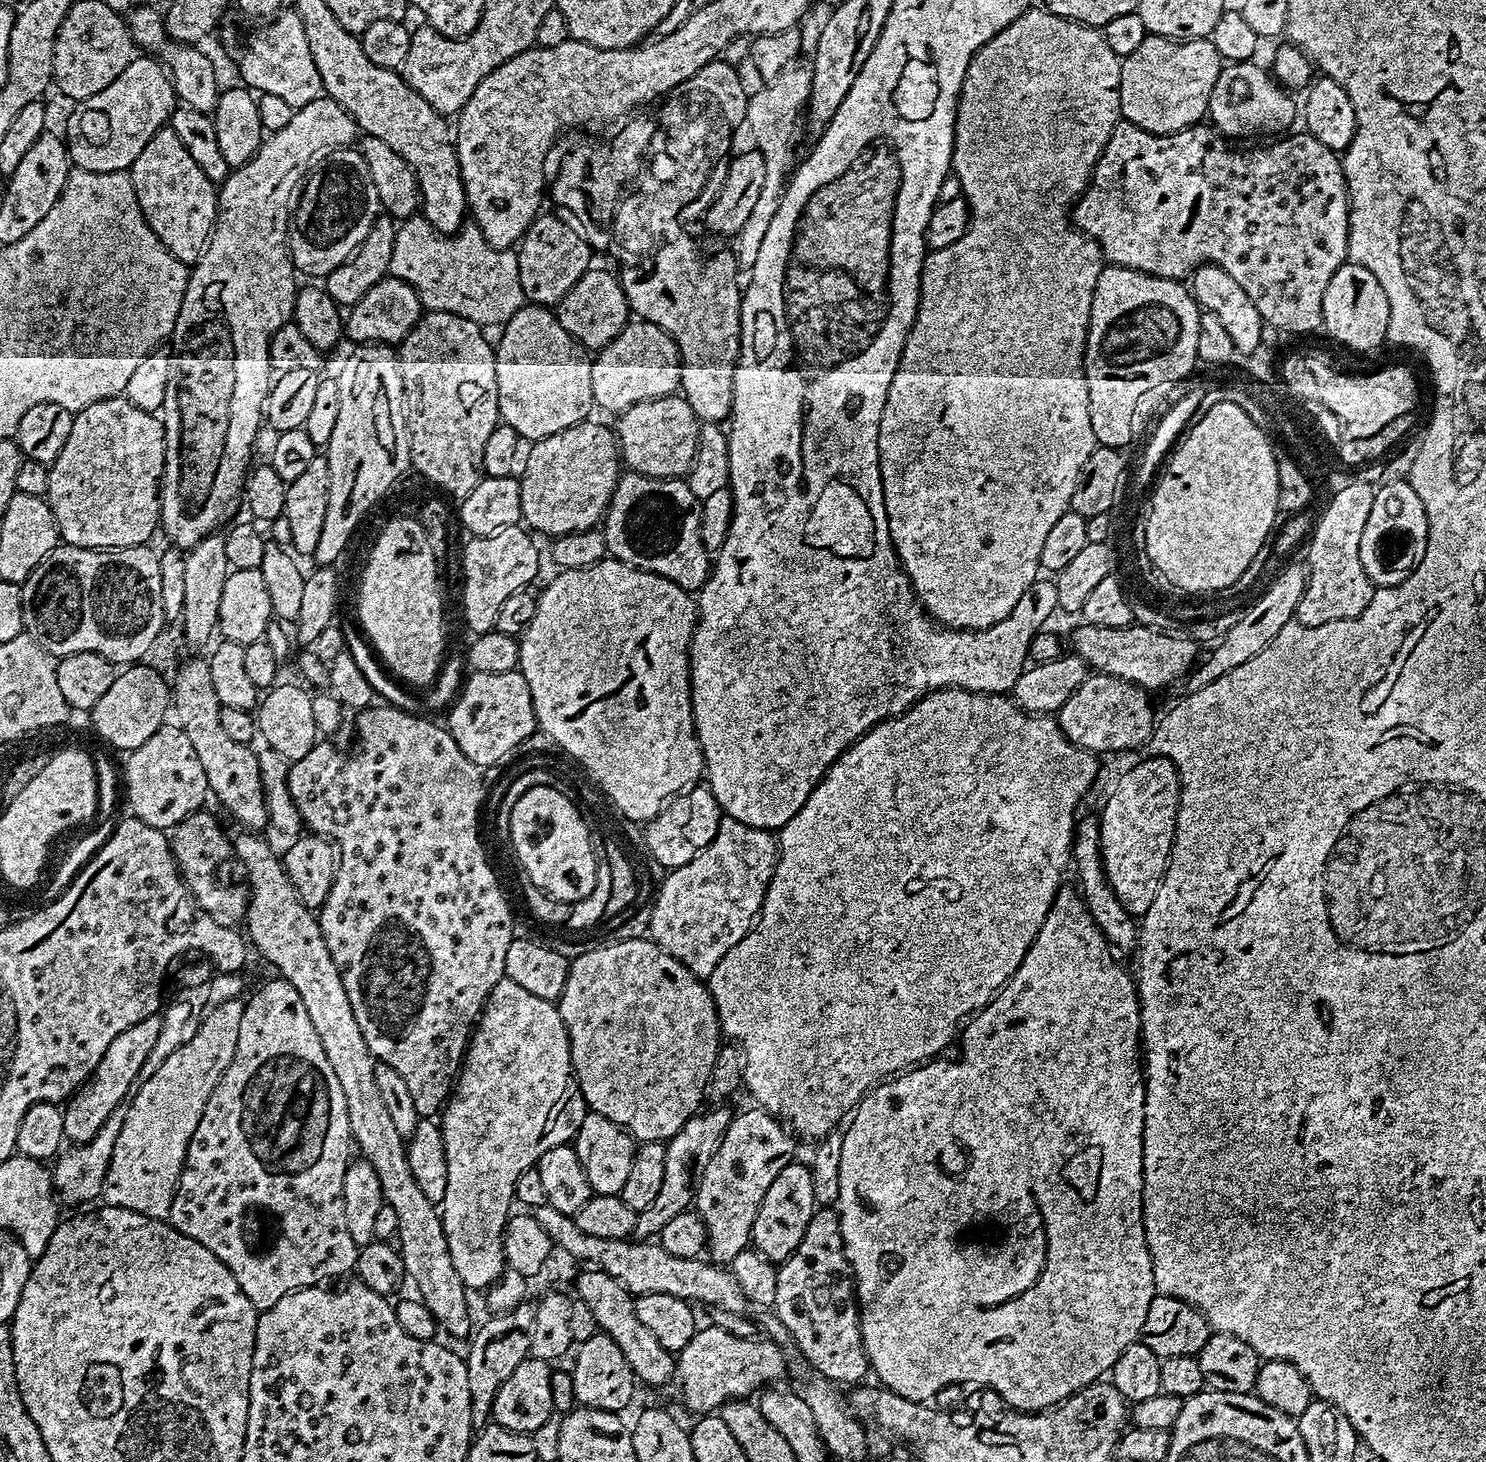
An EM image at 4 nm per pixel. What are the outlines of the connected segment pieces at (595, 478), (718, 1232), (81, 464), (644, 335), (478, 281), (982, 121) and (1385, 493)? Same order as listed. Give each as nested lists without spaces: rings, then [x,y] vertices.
[[[592,423],[575,424],[558,434],[533,443],[524,475],[519,477],[522,494],[520,515],[523,523],[533,533],[541,532],[544,536],[567,538],[572,532],[585,532],[586,529],[596,528],[601,523],[622,475],[622,457],[616,443],[615,431],[609,425],[607,428],[604,424]]]
[[[752,1106],[749,1112],[744,1112],[741,1116],[740,1113],[733,1115],[718,1150],[710,1158],[696,1186],[694,1211],[704,1224],[706,1256],[711,1263],[719,1266],[731,1265],[732,1260],[749,1247],[754,1218],[758,1218],[758,1206],[762,1206],[762,1198],[766,1198],[766,1190],[770,1190],[774,1178],[778,1178],[778,1174],[787,1164],[793,1163],[792,1151],[796,1148],[795,1142],[797,1143],[793,1133],[759,1106]]]
[[[123,395],[111,396],[105,400],[94,402],[82,411],[75,413],[70,426],[70,438],[66,438],[66,446],[58,454],[58,458],[48,469],[48,494],[47,502],[52,508],[56,519],[58,536],[65,544],[73,544],[79,548],[133,548],[139,544],[147,545],[148,539],[158,532],[160,523],[160,481],[164,479],[164,425],[159,415],[138,410]]]
[[[630,322],[592,360],[592,402],[597,409],[619,414],[642,400],[671,396],[680,386],[680,352],[676,343],[656,324]]]
[[[413,214],[397,227],[394,252],[390,254],[389,273],[415,290],[421,305],[430,312],[445,312],[458,318],[466,318],[481,326],[503,326],[512,315],[525,307],[522,286],[518,278],[518,258],[515,251],[495,248],[486,242],[475,222],[468,222],[451,238],[434,231],[423,215]]]
[[[1097,30],[1092,36],[1004,36],[999,32],[992,41],[982,45],[977,50],[976,56],[968,67],[968,76],[964,80],[964,89],[960,91],[960,104],[956,107],[956,141],[952,151],[952,172],[960,179],[960,188],[963,199],[967,200],[969,209],[975,210],[968,225],[968,232],[958,238],[945,248],[937,248],[924,261],[924,271],[920,274],[920,313],[916,321],[908,330],[908,337],[904,343],[904,349],[900,355],[900,365],[894,374],[894,378],[888,387],[886,394],[886,406],[882,410],[882,422],[878,430],[878,454],[880,455],[880,473],[882,474],[882,490],[886,502],[886,514],[890,526],[890,538],[892,547],[896,550],[896,557],[900,559],[900,566],[908,576],[915,592],[917,601],[921,608],[932,617],[938,624],[946,628],[959,628],[961,630],[979,630],[989,628],[1014,610],[1018,606],[1018,598],[1022,598],[1024,592],[1031,589],[1032,583],[1038,579],[1041,571],[1040,555],[1042,554],[1042,542],[1046,542],[1046,534],[1050,534],[1054,522],[1062,518],[1062,514],[1069,511],[1074,486],[1078,486],[1078,474],[1082,474],[1082,466],[1086,466],[1086,458],[1097,448],[1094,426],[1090,426],[1090,406],[1088,405],[1088,387],[1084,377],[1084,343],[1088,337],[1088,319],[1090,318],[1090,302],[1094,294],[1094,286],[1098,282],[1098,274],[1102,267],[1102,253],[1099,246],[1088,239],[1083,232],[1074,230],[1074,225],[1069,219],[1070,205],[1079,197],[1080,193],[1088,187],[1088,181],[1092,179],[1092,168],[1098,162],[1100,151],[1106,146],[1110,134],[1116,123],[1121,120],[1120,114],[1120,66],[1121,57],[1110,50],[1110,46],[1104,41],[1103,31]]]
[[[1407,479],[1380,484],[1376,488],[1374,506],[1370,506],[1370,518],[1362,530],[1362,546],[1358,546],[1358,558],[1362,558],[1362,570],[1372,579],[1376,588],[1398,586],[1418,566],[1426,554],[1428,519],[1422,506],[1422,498],[1414,494],[1414,486]]]

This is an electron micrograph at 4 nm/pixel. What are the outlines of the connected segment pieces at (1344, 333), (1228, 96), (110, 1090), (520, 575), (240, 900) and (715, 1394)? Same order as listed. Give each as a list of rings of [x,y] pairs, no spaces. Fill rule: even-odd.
[[[1345,262],[1330,278],[1322,298],[1323,331],[1328,331],[1340,344],[1353,348],[1356,352],[1368,352],[1380,343],[1388,340],[1388,323],[1390,322],[1390,302],[1382,282],[1366,270],[1366,266]]]
[[[1228,62],[1221,67],[1208,103],[1211,127],[1221,136],[1252,136],[1271,128],[1288,128],[1295,116],[1297,119],[1297,101],[1295,104],[1288,97],[1291,95],[1265,69],[1264,72],[1256,62]]]
[[[162,1015],[142,1018],[130,1030],[122,1030],[110,1046],[106,1046],[106,1054],[102,1054],[102,1062],[92,1071],[91,1076],[68,1097],[63,1105],[64,1109],[64,1138],[72,1144],[85,1144],[94,1138],[106,1118],[114,1112],[124,1101],[124,1094],[133,1089],[138,1081],[138,1070],[142,1070],[142,1062],[146,1062],[146,1054],[158,1039],[162,1030]]]
[[[517,526],[469,539],[469,544],[464,548],[464,557],[460,560],[464,567],[464,589],[460,592],[460,604],[464,607],[464,624],[472,634],[493,631],[498,610],[502,610],[502,602],[506,602],[510,594],[527,589],[528,583],[539,574],[540,552],[531,538],[523,527]]]
[[[208,810],[191,812],[184,820],[173,825],[168,836],[168,847],[178,869],[183,887],[192,891],[200,903],[201,913],[213,916],[229,926],[236,926],[245,919],[248,911],[249,889],[243,883],[236,884],[238,861],[233,841],[228,840],[224,828],[208,813]]]
[[[701,1327],[679,1352],[675,1383],[684,1384],[684,1404],[695,1414],[712,1414],[729,1400],[751,1397],[786,1376],[783,1350],[767,1338],[747,1340],[724,1328]]]

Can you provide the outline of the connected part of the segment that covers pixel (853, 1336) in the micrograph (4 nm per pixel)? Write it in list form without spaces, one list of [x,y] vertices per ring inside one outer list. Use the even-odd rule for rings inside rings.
[[[817,1207],[810,1226],[806,1226],[806,1234],[802,1234],[802,1242],[798,1242],[798,1250],[777,1267],[776,1277],[775,1316],[793,1336],[807,1360],[807,1367],[817,1368],[822,1375],[829,1376],[833,1385],[859,1385],[870,1369],[858,1339],[858,1301],[844,1253],[840,1214],[835,1207]]]

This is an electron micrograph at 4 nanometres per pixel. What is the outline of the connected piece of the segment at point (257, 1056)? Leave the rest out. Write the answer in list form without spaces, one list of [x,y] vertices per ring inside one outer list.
[[[275,979],[262,985],[252,997],[247,997],[242,1022],[238,1026],[238,1046],[234,1050],[234,1058],[230,1058],[230,1066],[226,1066],[222,1078],[214,1086],[202,1110],[202,1118],[190,1138],[167,1218],[167,1223],[186,1234],[186,1238],[202,1242],[202,1246],[206,1246],[210,1254],[214,1254],[228,1267],[238,1286],[242,1286],[242,1294],[250,1298],[257,1313],[270,1310],[270,1306],[274,1306],[274,1302],[278,1302],[286,1294],[323,1285],[328,1282],[324,1280],[331,1276],[351,1273],[356,1266],[358,1251],[354,1238],[350,1238],[350,1226],[346,1226],[344,1205],[344,1179],[350,1163],[348,1151],[353,1151],[354,1148],[350,1118],[346,1114],[346,1094],[342,1094],[342,1086],[338,1086],[338,1078],[326,1059],[326,1050],[322,1050],[322,1038],[318,1038],[318,1030],[314,1030],[314,1022],[310,1022],[310,1014],[306,1014],[302,994],[298,994],[298,990],[294,990],[288,980]]]

